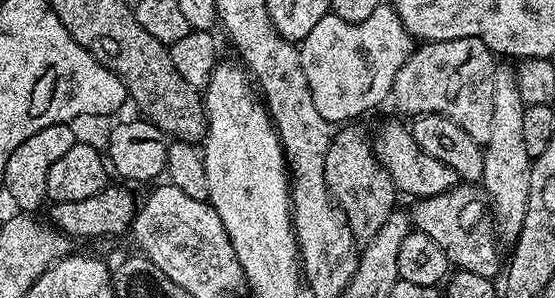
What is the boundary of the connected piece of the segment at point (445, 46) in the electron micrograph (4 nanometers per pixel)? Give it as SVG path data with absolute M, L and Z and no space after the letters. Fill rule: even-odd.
M478 38L433 40L419 45L398 70L391 99L408 118L437 112L458 122L474 142L485 145L494 119L494 74L498 60Z

